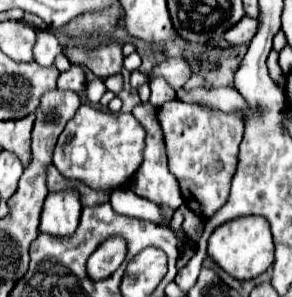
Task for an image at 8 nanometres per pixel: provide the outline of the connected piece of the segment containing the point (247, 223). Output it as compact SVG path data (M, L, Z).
M242 216L218 226L208 238L208 256L236 280L252 280L260 276L274 262L274 242L268 222L260 216Z

